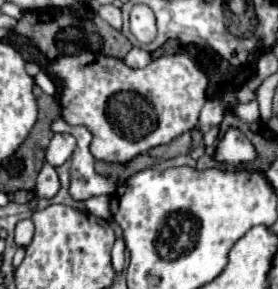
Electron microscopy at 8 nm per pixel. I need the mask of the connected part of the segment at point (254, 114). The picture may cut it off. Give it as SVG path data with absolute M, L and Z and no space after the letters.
M252 100L248 104L238 104L234 108L234 114L244 120L244 122L258 122L260 120L260 110L258 110L258 102Z

